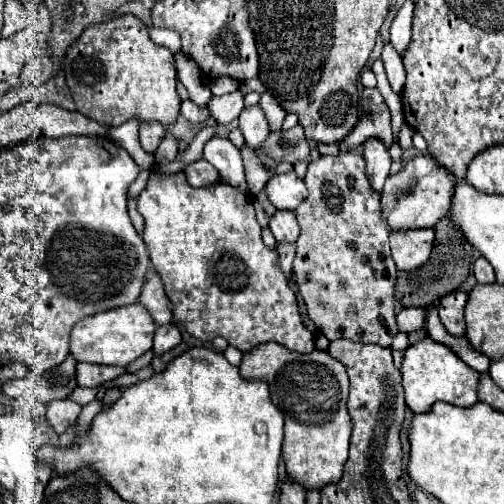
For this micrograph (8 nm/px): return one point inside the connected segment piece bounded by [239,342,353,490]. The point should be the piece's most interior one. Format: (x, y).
(312, 389)

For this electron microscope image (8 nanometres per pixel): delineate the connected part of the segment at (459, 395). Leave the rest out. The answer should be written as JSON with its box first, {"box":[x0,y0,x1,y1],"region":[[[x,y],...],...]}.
{"box":[401,338,479,414],"region":[[[431,338],[419,340],[417,344],[413,344],[405,350],[401,374],[403,374],[407,406],[415,414],[429,412],[437,400],[443,400],[443,402],[449,402],[449,404],[455,404],[461,408],[469,408],[477,402],[479,372],[469,368],[463,360],[459,360],[447,346],[433,342]]]}

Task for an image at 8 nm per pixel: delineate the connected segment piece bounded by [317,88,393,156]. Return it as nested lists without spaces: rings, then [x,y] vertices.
[[[365,88],[363,92],[363,116],[357,122],[351,136],[337,144],[319,144],[321,156],[337,156],[347,148],[361,146],[367,138],[379,138],[383,144],[393,144],[393,128],[391,128],[391,112],[379,94],[377,88]]]

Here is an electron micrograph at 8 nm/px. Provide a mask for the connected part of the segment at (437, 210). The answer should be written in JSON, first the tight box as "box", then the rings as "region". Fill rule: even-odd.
{"box":[381,154,455,230],"region":[[[417,154],[413,156],[395,176],[389,176],[381,192],[381,206],[387,216],[391,230],[409,230],[409,228],[433,228],[441,218],[447,216],[451,198],[455,192],[455,176],[437,164],[431,156]]]}

